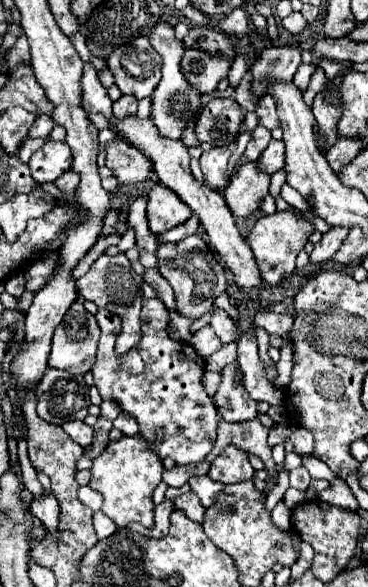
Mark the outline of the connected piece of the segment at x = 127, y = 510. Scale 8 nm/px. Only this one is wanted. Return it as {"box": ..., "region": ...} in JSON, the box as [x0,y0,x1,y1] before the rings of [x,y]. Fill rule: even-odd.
{"box":[90,437,162,529],"region":[[[122,437],[110,443],[98,459],[92,461],[90,487],[104,497],[102,513],[110,517],[118,529],[126,529],[130,523],[154,527],[154,501],[152,493],[162,481],[162,459],[150,451],[150,445],[140,437]]]}

